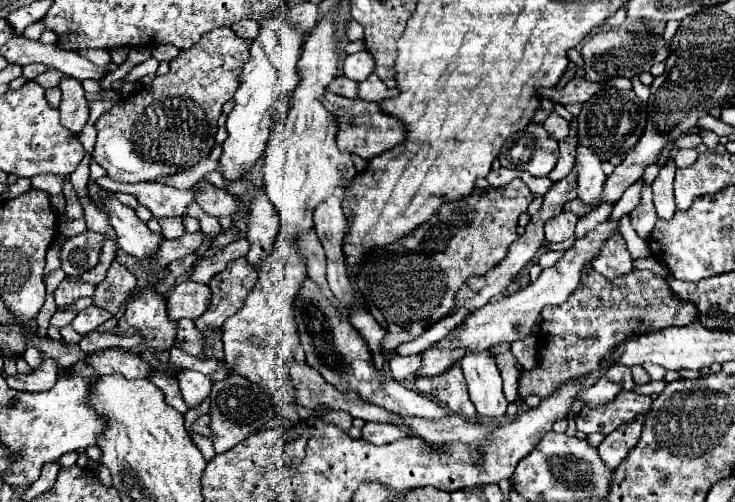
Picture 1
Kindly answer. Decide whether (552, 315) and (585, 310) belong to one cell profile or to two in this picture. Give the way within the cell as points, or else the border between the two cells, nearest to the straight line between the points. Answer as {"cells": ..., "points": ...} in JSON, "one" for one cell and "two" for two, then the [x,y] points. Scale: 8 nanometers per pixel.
{"cells":"one","points":[[569,315]]}

